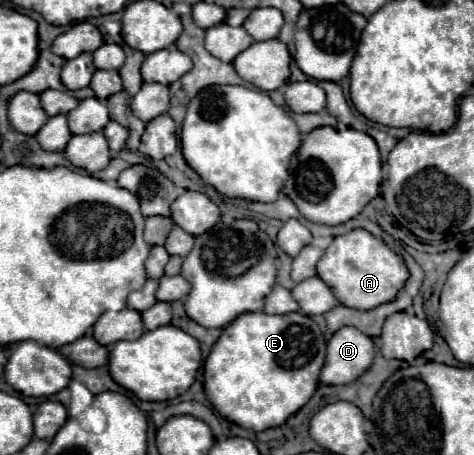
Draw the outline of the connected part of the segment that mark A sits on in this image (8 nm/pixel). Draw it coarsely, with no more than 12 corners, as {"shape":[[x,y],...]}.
{"shape":[[368,230],[336,236],[318,276],[348,308],[392,302],[404,258]]}

